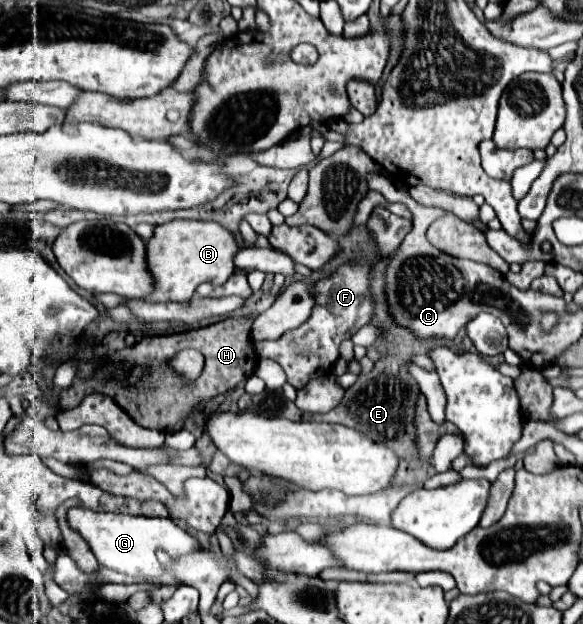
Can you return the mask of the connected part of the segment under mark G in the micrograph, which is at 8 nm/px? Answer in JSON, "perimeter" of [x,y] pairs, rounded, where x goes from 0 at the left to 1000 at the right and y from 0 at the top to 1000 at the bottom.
{"perimeter":[[[125,813],[118,816],[118,841],[132,848],[139,861],[153,870],[170,905],[252,931],[269,928],[283,918],[283,909],[269,896],[269,883],[283,883],[290,893],[317,893],[348,883],[341,864],[314,851],[293,832],[232,829],[232,825],[208,825],[208,822],[163,822],[146,813]]]}

